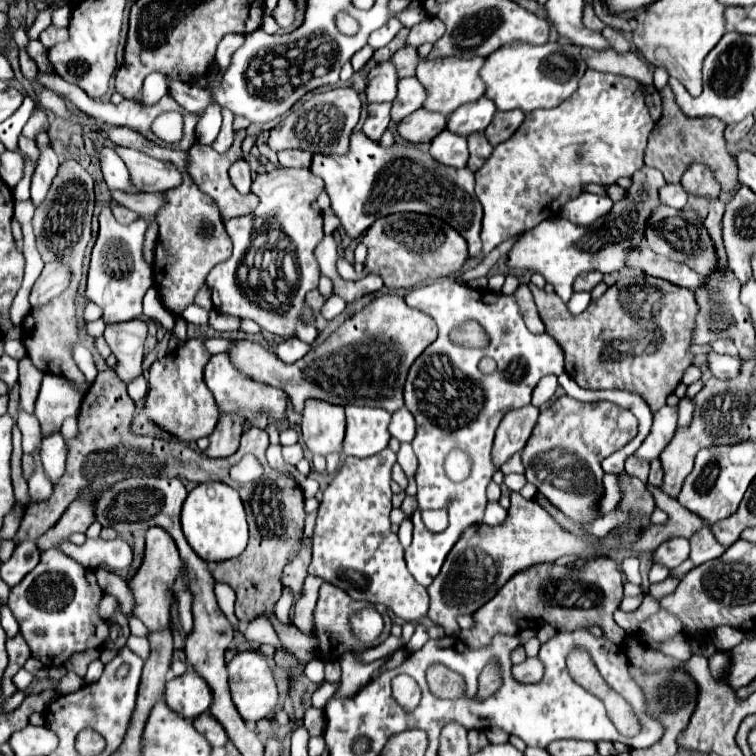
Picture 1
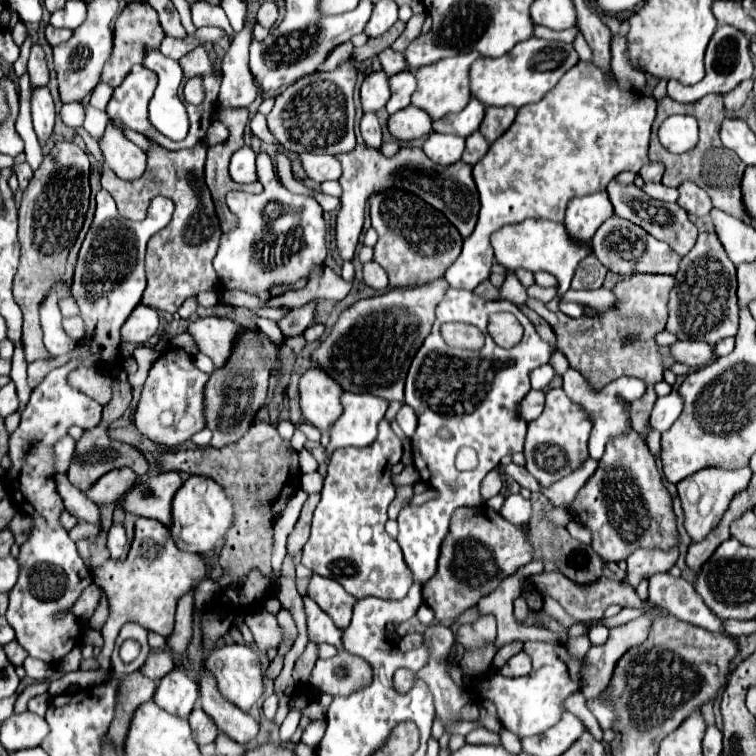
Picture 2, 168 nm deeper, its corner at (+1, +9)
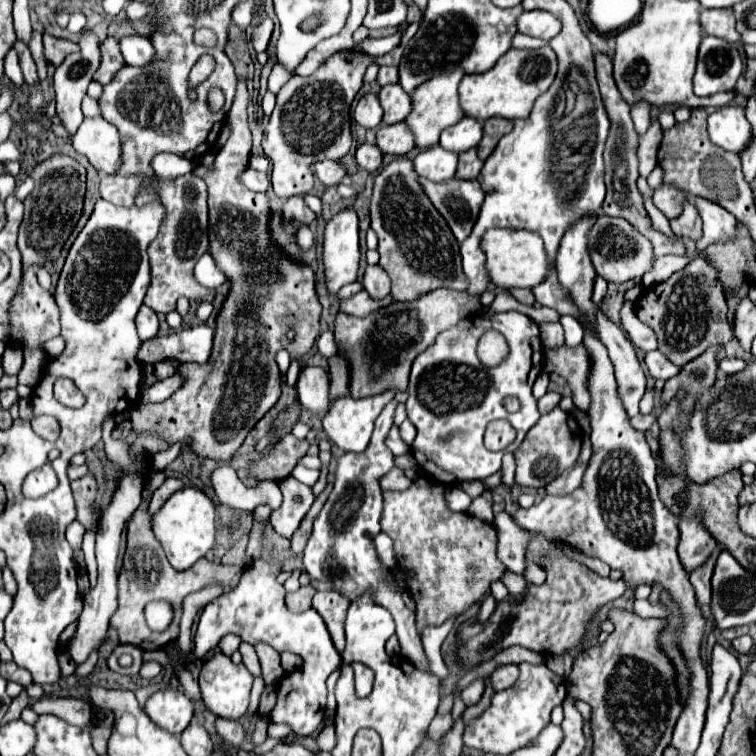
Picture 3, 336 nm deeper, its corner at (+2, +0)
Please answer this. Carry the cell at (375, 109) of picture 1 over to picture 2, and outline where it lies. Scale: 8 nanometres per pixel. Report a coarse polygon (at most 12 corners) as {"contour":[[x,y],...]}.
{"contour":[[364,114],[360,132],[366,146],[380,148],[382,132],[376,114]]}

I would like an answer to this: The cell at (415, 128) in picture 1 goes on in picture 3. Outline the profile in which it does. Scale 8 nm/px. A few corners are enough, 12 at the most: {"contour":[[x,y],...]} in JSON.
{"contour":[[405,123],[381,125],[377,147],[405,155],[415,139]]}

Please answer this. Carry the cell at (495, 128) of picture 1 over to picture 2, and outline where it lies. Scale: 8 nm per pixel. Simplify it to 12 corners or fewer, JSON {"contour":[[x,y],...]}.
{"contour":[[514,106],[486,108],[480,132],[488,144],[516,118]]}

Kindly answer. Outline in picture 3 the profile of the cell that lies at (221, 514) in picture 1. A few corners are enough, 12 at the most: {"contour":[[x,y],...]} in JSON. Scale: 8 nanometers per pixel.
{"contour":[[201,489],[171,495],[153,531],[185,571],[215,545],[215,503]]}

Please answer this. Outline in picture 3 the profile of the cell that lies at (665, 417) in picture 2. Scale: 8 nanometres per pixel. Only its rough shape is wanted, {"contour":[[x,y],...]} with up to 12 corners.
{"contour":[[653,413],[631,419],[639,431],[649,431],[657,417]]}

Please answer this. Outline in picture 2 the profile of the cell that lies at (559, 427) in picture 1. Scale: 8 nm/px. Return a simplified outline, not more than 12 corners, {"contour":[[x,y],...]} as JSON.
{"contour":[[562,388],[528,424],[526,470],[550,486],[588,458],[590,418]]}

